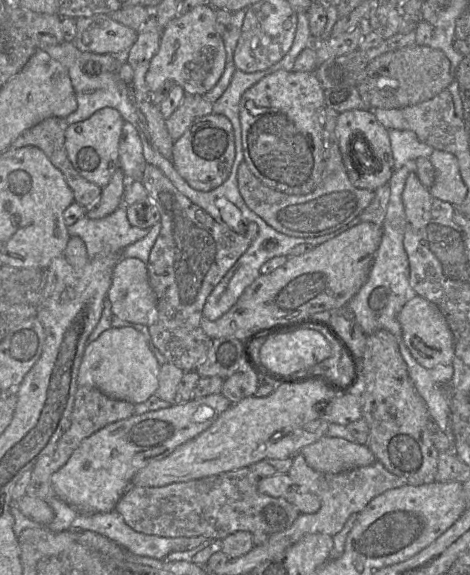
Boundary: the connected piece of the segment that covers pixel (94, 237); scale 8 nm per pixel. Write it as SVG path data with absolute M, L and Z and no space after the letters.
M122 204L101 219L85 216L68 226L71 237L79 236L85 242L89 259L100 254L121 253L125 247L147 235L148 229L134 227L129 223L126 207Z

